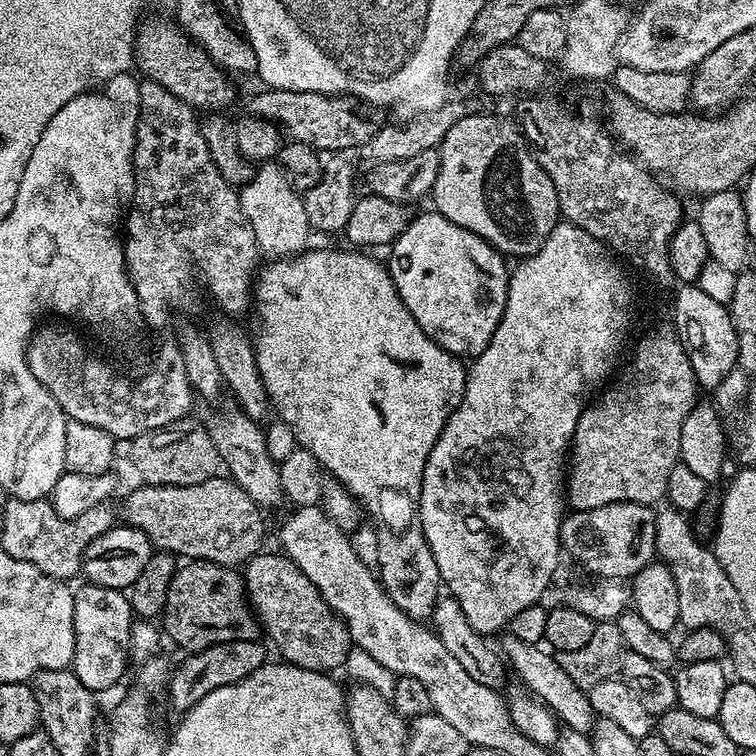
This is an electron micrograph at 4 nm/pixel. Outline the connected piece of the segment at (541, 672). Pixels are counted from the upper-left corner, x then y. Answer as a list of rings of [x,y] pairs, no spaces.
[[[510,634],[505,635],[502,656],[509,667],[524,682],[525,688],[535,699],[548,706],[556,718],[569,730],[589,733],[595,724],[596,715],[590,706],[587,691],[571,681],[555,655],[541,645],[524,642]]]

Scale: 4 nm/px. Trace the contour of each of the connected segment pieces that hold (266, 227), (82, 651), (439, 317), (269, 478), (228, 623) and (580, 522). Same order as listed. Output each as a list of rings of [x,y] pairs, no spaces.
[[[261,163],[254,178],[239,189],[242,214],[254,230],[256,246],[268,258],[287,258],[307,249],[310,227],[307,222],[304,196],[293,188],[279,163]]]
[[[81,583],[81,588],[75,589],[76,605],[74,606],[74,658],[70,665],[76,673],[78,682],[86,686],[93,694],[101,694],[107,688],[112,688],[124,676],[124,671],[130,665],[130,636],[134,621],[132,603],[127,595],[118,588],[103,588],[97,584]]]
[[[435,210],[422,213],[417,220],[415,217],[401,236],[393,241],[388,253],[388,273],[406,310],[414,314],[414,322],[418,322],[426,335],[452,356],[480,356],[482,350],[490,346],[490,338],[494,338],[494,330],[498,330],[498,322],[506,310],[510,268],[504,265],[505,257],[490,247],[481,236],[450,222]]]
[[[233,410],[224,417],[210,424],[212,440],[218,446],[218,454],[222,454],[227,475],[235,484],[242,486],[246,494],[261,509],[268,510],[275,504],[285,503],[280,469],[277,462],[272,460],[270,451],[264,441],[265,429],[257,421],[251,420],[244,412]]]
[[[193,560],[181,563],[174,578],[170,578],[162,632],[189,653],[206,650],[217,640],[257,639],[262,625],[245,593],[244,577],[235,567],[212,564],[209,560]]]
[[[610,503],[590,511],[573,511],[560,523],[560,543],[567,555],[576,557],[599,579],[631,579],[655,557],[655,511],[649,505],[638,503]]]

